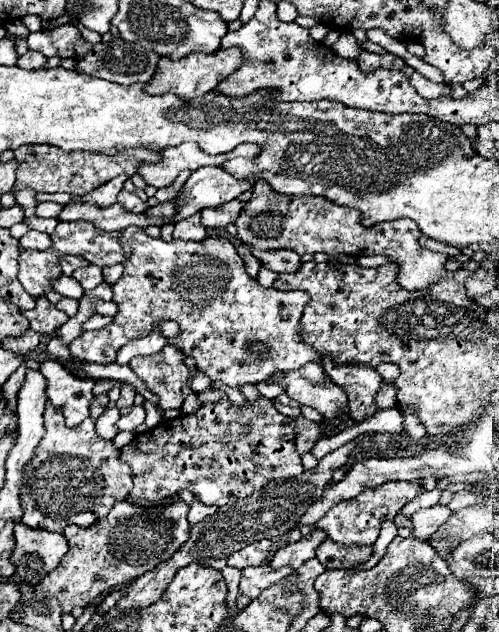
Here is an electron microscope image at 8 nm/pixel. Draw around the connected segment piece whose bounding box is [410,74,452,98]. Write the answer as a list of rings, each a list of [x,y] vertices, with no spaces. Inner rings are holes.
[[[412,74],[410,82],[418,90],[418,94],[424,98],[440,98],[440,96],[448,96],[452,92],[448,84],[434,84],[428,78],[424,78],[422,74]]]

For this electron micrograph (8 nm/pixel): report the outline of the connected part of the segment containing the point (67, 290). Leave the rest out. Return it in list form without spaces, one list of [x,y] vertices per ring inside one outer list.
[[[62,276],[58,282],[56,282],[56,290],[60,294],[66,294],[66,296],[72,296],[72,298],[80,298],[84,294],[84,290],[80,288],[80,284],[76,280],[70,280],[68,276]]]

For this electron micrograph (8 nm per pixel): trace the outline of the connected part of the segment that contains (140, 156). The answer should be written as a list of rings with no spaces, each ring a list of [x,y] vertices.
[[[24,146],[14,150],[16,158],[16,182],[14,182],[14,194],[22,188],[32,188],[36,192],[68,192],[76,196],[84,196],[92,192],[94,188],[110,182],[112,178],[126,174],[134,176],[140,168],[140,164],[156,164],[160,162],[158,154],[150,154],[144,150],[138,150],[138,154],[96,154],[96,152],[60,152],[60,148],[52,146]]]

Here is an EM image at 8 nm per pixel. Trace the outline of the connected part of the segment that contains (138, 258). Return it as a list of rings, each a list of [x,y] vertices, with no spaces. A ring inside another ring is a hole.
[[[130,226],[120,232],[120,244],[132,248],[132,252],[124,260],[124,274],[112,286],[114,302],[118,304],[118,314],[114,322],[106,328],[84,332],[72,344],[72,356],[78,360],[88,360],[96,364],[110,364],[116,360],[116,352],[130,340],[138,340],[148,336],[157,327],[159,321],[174,320],[180,324],[180,334],[176,338],[168,338],[170,346],[182,350],[182,344],[192,344],[188,354],[196,360],[196,366],[216,384],[224,386],[244,386],[244,384],[258,384],[266,380],[276,370],[298,370],[304,364],[316,360],[322,364],[322,354],[316,352],[312,346],[300,340],[300,316],[310,300],[308,292],[280,292],[276,288],[260,286],[252,276],[246,274],[242,258],[238,256],[234,244],[224,236],[208,236],[200,242],[184,242],[172,240],[166,242],[162,238],[150,238],[142,228]],[[250,340],[266,342],[270,346],[268,358],[258,358],[246,350]]]

